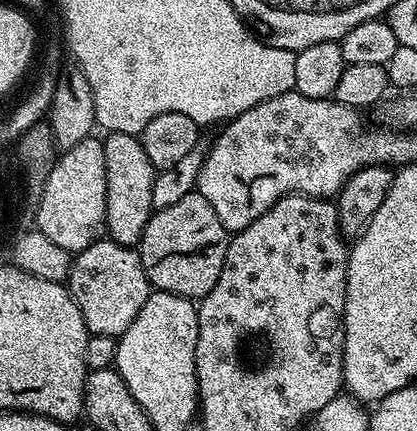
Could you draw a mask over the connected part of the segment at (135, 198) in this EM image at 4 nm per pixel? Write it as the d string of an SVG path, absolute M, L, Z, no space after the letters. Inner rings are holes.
M116 132L115 134L107 133L105 137L101 139L101 144L104 148L104 168L106 169L106 234L109 241L134 248L142 241L142 233L154 210L152 184L156 171L148 160L148 152L144 152L139 135Z

